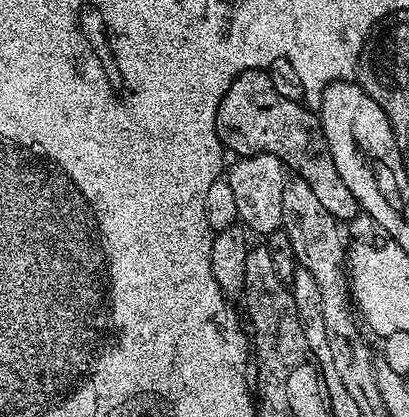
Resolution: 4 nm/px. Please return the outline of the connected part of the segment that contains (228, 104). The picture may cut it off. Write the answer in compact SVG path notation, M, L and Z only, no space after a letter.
M255 67L232 79L216 111L216 131L223 146L238 157L251 157L257 153L276 155L291 174L315 187L326 185L324 200L328 215L339 222L345 223L359 216L358 200L352 191L348 191L348 183L340 179L336 163L332 163L332 151L328 151L319 114L302 101L284 99L284 95L279 95L276 87L272 87L272 79L265 68Z

